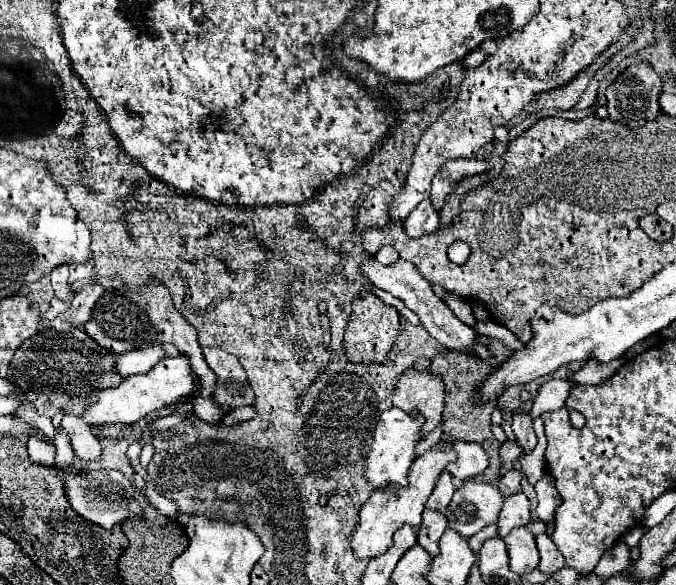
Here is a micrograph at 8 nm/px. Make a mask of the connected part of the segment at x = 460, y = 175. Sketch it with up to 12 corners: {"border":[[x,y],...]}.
{"border":[[446,161],[432,181],[432,207],[442,211],[458,181],[484,173],[492,163]]}

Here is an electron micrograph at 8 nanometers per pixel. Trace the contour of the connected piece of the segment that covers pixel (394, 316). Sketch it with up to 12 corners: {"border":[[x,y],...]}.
{"border":[[376,295],[352,305],[344,347],[354,363],[384,361],[400,315]]}

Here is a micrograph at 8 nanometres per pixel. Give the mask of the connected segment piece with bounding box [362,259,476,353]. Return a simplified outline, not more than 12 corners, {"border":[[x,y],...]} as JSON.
{"border":[[364,259],[376,287],[420,317],[436,341],[470,353],[474,329],[410,261]]}

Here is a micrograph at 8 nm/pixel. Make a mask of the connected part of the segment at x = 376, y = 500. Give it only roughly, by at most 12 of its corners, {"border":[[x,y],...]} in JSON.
{"border":[[432,447],[410,467],[406,489],[370,495],[350,547],[380,557],[406,523],[420,525],[434,481],[454,453]]}

